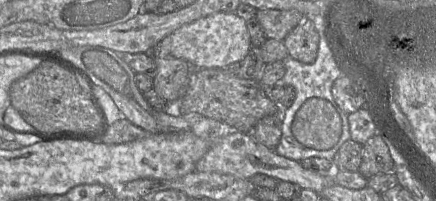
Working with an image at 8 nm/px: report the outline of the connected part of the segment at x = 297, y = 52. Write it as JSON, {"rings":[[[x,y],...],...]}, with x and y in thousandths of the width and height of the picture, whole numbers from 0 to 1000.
{"rings":[[[697,95],[649,199],[661,279],[697,313],[722,299],[732,219],[732,95]]]}

